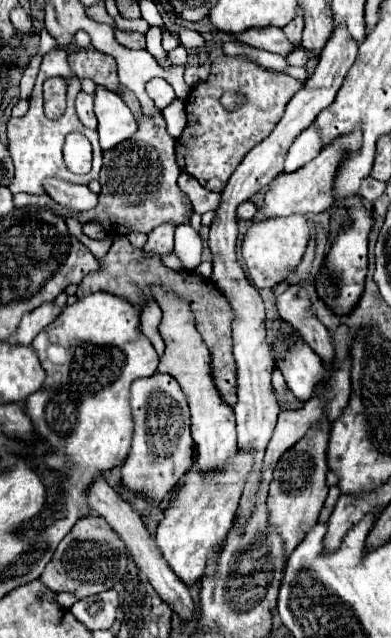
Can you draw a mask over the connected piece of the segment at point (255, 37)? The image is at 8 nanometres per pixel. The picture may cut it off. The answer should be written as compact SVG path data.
M270 27L270 29L250 29L250 33L242 33L242 37L238 37L238 41L256 47L256 49L264 49L264 51L272 51L278 55L290 55L294 49L298 49L300 45L292 43L284 31L280 27Z

